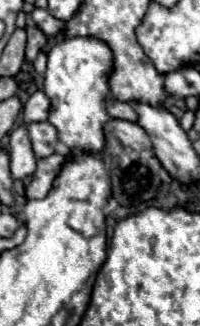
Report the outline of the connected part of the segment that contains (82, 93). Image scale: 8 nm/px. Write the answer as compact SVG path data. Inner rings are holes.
M91 37L63 39L55 43L47 55L43 91L51 99L49 123L57 129L59 141L63 141L71 151L103 151L103 125L109 121L105 99L109 95L107 75L111 73L111 61L111 49L103 41Z

